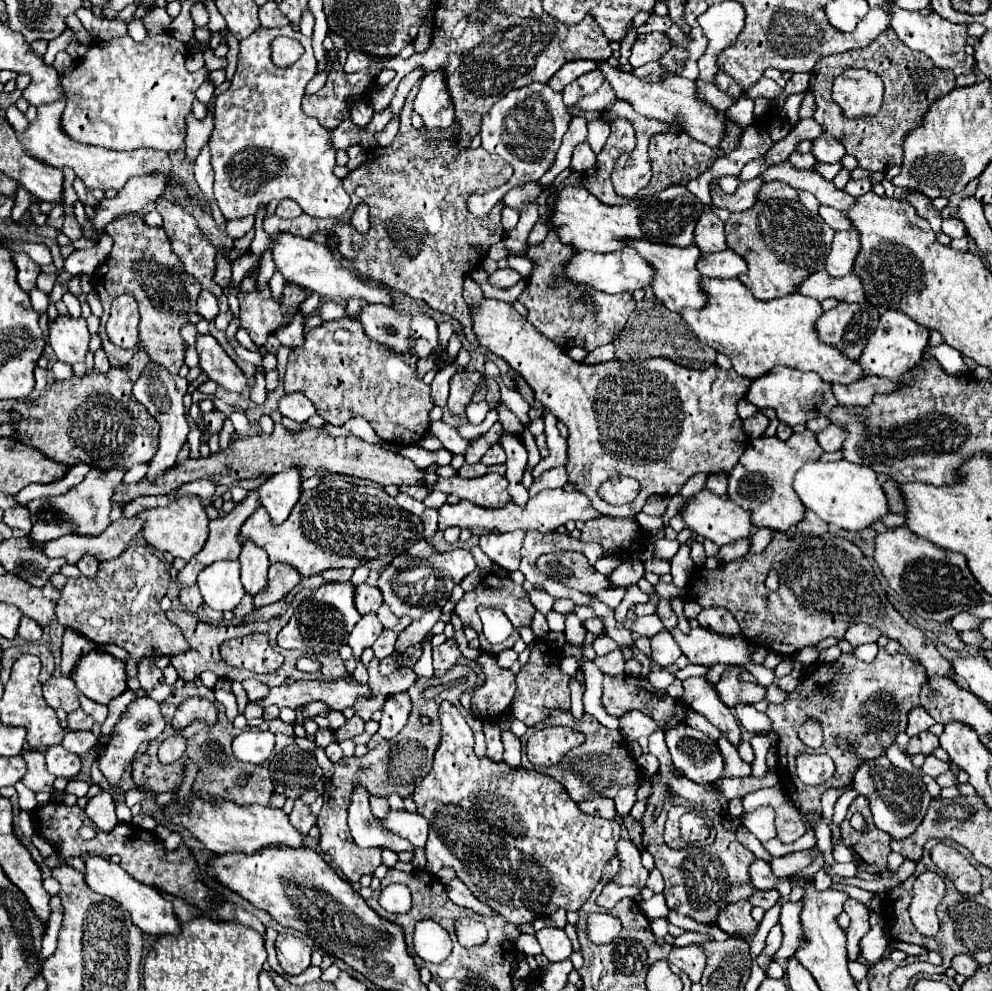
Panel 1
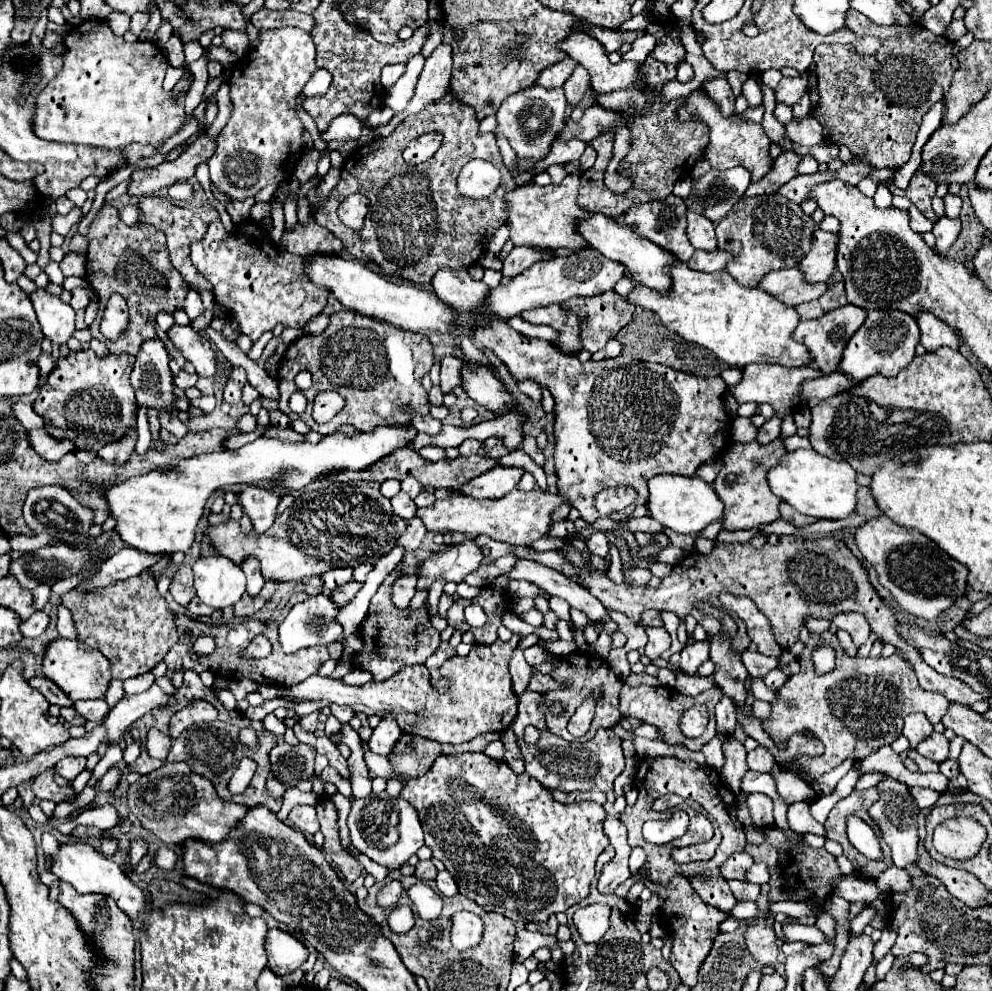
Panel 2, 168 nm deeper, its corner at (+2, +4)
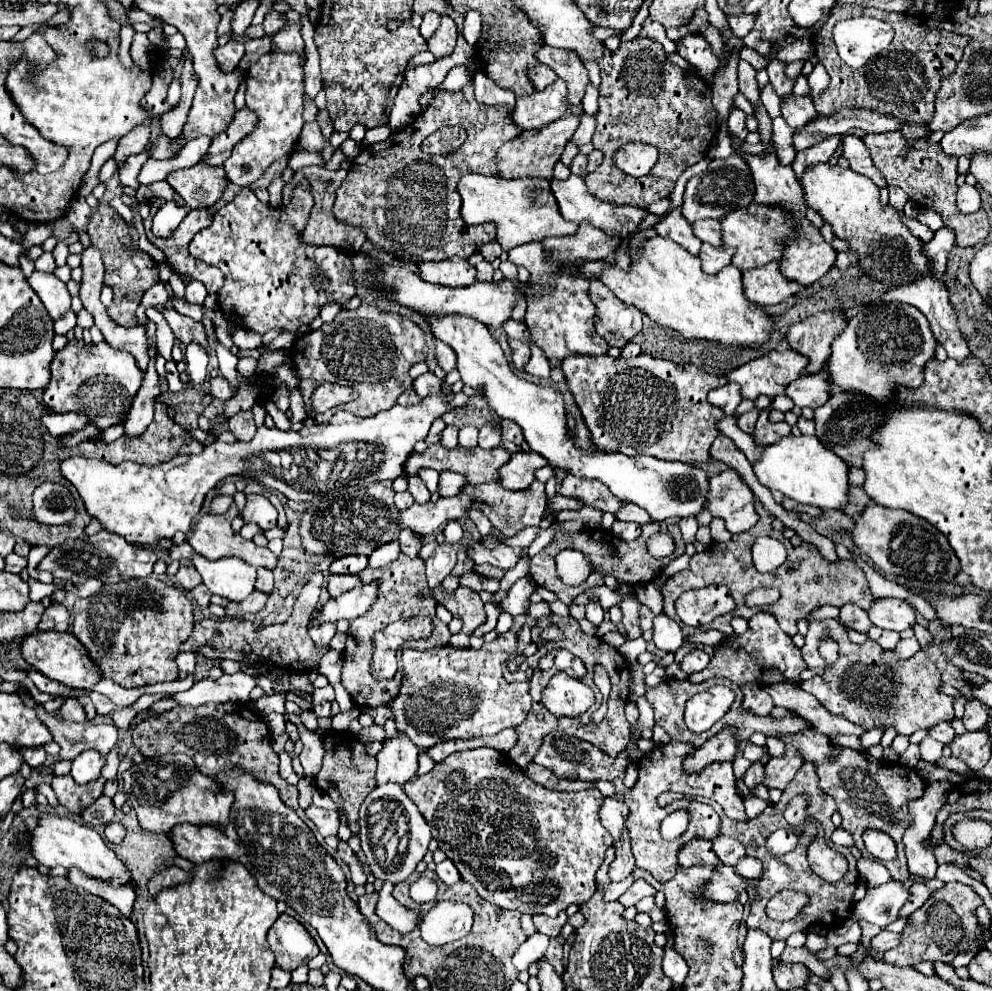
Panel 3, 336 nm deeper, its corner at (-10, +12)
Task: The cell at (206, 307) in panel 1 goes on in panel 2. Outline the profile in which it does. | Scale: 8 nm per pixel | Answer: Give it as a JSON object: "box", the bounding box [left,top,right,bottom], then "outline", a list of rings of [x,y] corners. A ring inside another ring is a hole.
{"box":[183,292,203,320],"outline":[[[187,292],[187,296],[185,296],[185,302],[183,302],[183,310],[185,310],[185,314],[191,318],[191,320],[195,320],[201,312],[203,312],[203,304],[201,304],[201,296],[197,294],[197,292]]]}

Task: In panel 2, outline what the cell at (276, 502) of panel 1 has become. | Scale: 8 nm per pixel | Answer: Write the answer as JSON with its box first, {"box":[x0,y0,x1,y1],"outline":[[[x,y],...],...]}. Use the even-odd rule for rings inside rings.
{"box":[241,486,279,534],"outline":[[[247,486],[241,494],[241,508],[243,512],[251,518],[253,522],[253,530],[257,534],[263,534],[271,528],[271,524],[277,518],[277,504],[279,504],[279,496],[275,492],[263,490],[263,488],[255,488],[255,486]]]}

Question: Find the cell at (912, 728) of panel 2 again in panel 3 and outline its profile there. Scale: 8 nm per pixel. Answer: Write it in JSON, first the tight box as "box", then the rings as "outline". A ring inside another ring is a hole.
{"box":[927,722,955,744],"outline":[[[937,722],[935,726],[927,728],[927,734],[929,734],[931,738],[943,742],[943,744],[949,744],[949,742],[953,740],[953,736],[955,736],[951,722]]]}

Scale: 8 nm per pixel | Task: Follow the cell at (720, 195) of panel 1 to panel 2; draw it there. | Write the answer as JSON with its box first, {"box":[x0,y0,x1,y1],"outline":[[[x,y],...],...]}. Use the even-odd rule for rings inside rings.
{"box":[745,150,801,196],"outline":[[[785,150],[777,160],[775,160],[775,170],[771,170],[771,174],[767,174],[767,178],[763,178],[763,182],[755,182],[747,188],[745,196],[759,196],[759,194],[775,194],[783,184],[787,184],[791,178],[795,178],[797,166],[801,162],[801,154]]]}

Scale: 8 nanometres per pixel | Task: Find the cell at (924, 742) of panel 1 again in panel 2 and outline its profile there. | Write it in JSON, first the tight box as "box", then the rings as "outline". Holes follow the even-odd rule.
{"box":[915,734,949,764],"outline":[[[933,734],[933,738],[923,740],[915,750],[937,764],[949,760],[949,740],[945,738],[945,734]]]}

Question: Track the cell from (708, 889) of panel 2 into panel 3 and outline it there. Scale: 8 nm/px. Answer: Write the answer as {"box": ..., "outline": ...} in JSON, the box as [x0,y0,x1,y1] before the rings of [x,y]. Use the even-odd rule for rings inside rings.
{"box":[679,840,721,868],"outline":[[[693,840],[685,844],[679,852],[679,864],[689,866],[689,864],[713,864],[715,868],[721,866],[719,858],[715,856],[715,850],[711,850],[711,842],[707,840]]]}

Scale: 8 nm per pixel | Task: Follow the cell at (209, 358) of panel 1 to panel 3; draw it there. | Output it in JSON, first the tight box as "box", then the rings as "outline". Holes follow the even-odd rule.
{"box":[163,308,209,348],"outline":[[[173,308],[163,310],[163,316],[167,318],[167,322],[169,322],[175,338],[177,338],[181,344],[189,346],[191,342],[195,342],[195,344],[199,344],[201,348],[207,348],[207,346],[209,346],[207,332],[205,332],[205,326],[203,326],[201,322],[195,322],[193,318],[189,318],[189,316],[185,316],[185,314],[179,314],[179,312],[173,310]]]}

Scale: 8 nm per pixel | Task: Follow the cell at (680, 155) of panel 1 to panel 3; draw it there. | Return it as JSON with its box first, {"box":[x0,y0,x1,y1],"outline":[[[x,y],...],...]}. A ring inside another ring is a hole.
{"box":[585,38,717,208],"outline":[[[653,38],[621,42],[619,50],[605,52],[605,58],[599,60],[599,68],[603,82],[599,88],[593,146],[605,154],[605,160],[595,172],[585,176],[587,190],[603,202],[647,208],[667,198],[683,170],[707,154],[717,132],[717,112],[711,104],[711,88],[701,76],[685,76],[681,68],[669,66],[663,46]],[[627,142],[645,142],[659,150],[657,166],[653,166],[645,178],[627,176],[613,164],[615,150],[623,148]]]}

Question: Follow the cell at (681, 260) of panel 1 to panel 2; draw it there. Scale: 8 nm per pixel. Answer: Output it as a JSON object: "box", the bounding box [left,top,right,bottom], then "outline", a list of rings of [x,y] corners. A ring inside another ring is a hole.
{"box":[577,214,677,292],"outline":[[[587,214],[583,220],[577,222],[577,232],[605,258],[623,264],[625,270],[631,274],[631,278],[637,284],[643,284],[643,286],[649,286],[649,288],[661,290],[661,292],[665,292],[669,288],[671,278],[667,278],[667,274],[663,274],[663,266],[673,264],[677,260],[667,256],[667,252],[663,252],[659,246],[655,246],[651,240],[647,240],[639,232],[635,232],[633,226],[623,226],[605,214]]]}

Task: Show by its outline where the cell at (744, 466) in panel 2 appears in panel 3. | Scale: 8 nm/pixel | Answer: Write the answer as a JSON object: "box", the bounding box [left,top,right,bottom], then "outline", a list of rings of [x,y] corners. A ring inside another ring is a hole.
{"box":[707,468,759,534],"outline":[[[733,468],[709,480],[707,510],[713,516],[723,518],[731,534],[745,532],[755,526],[755,522],[759,522],[759,514],[755,510],[755,494]]]}

